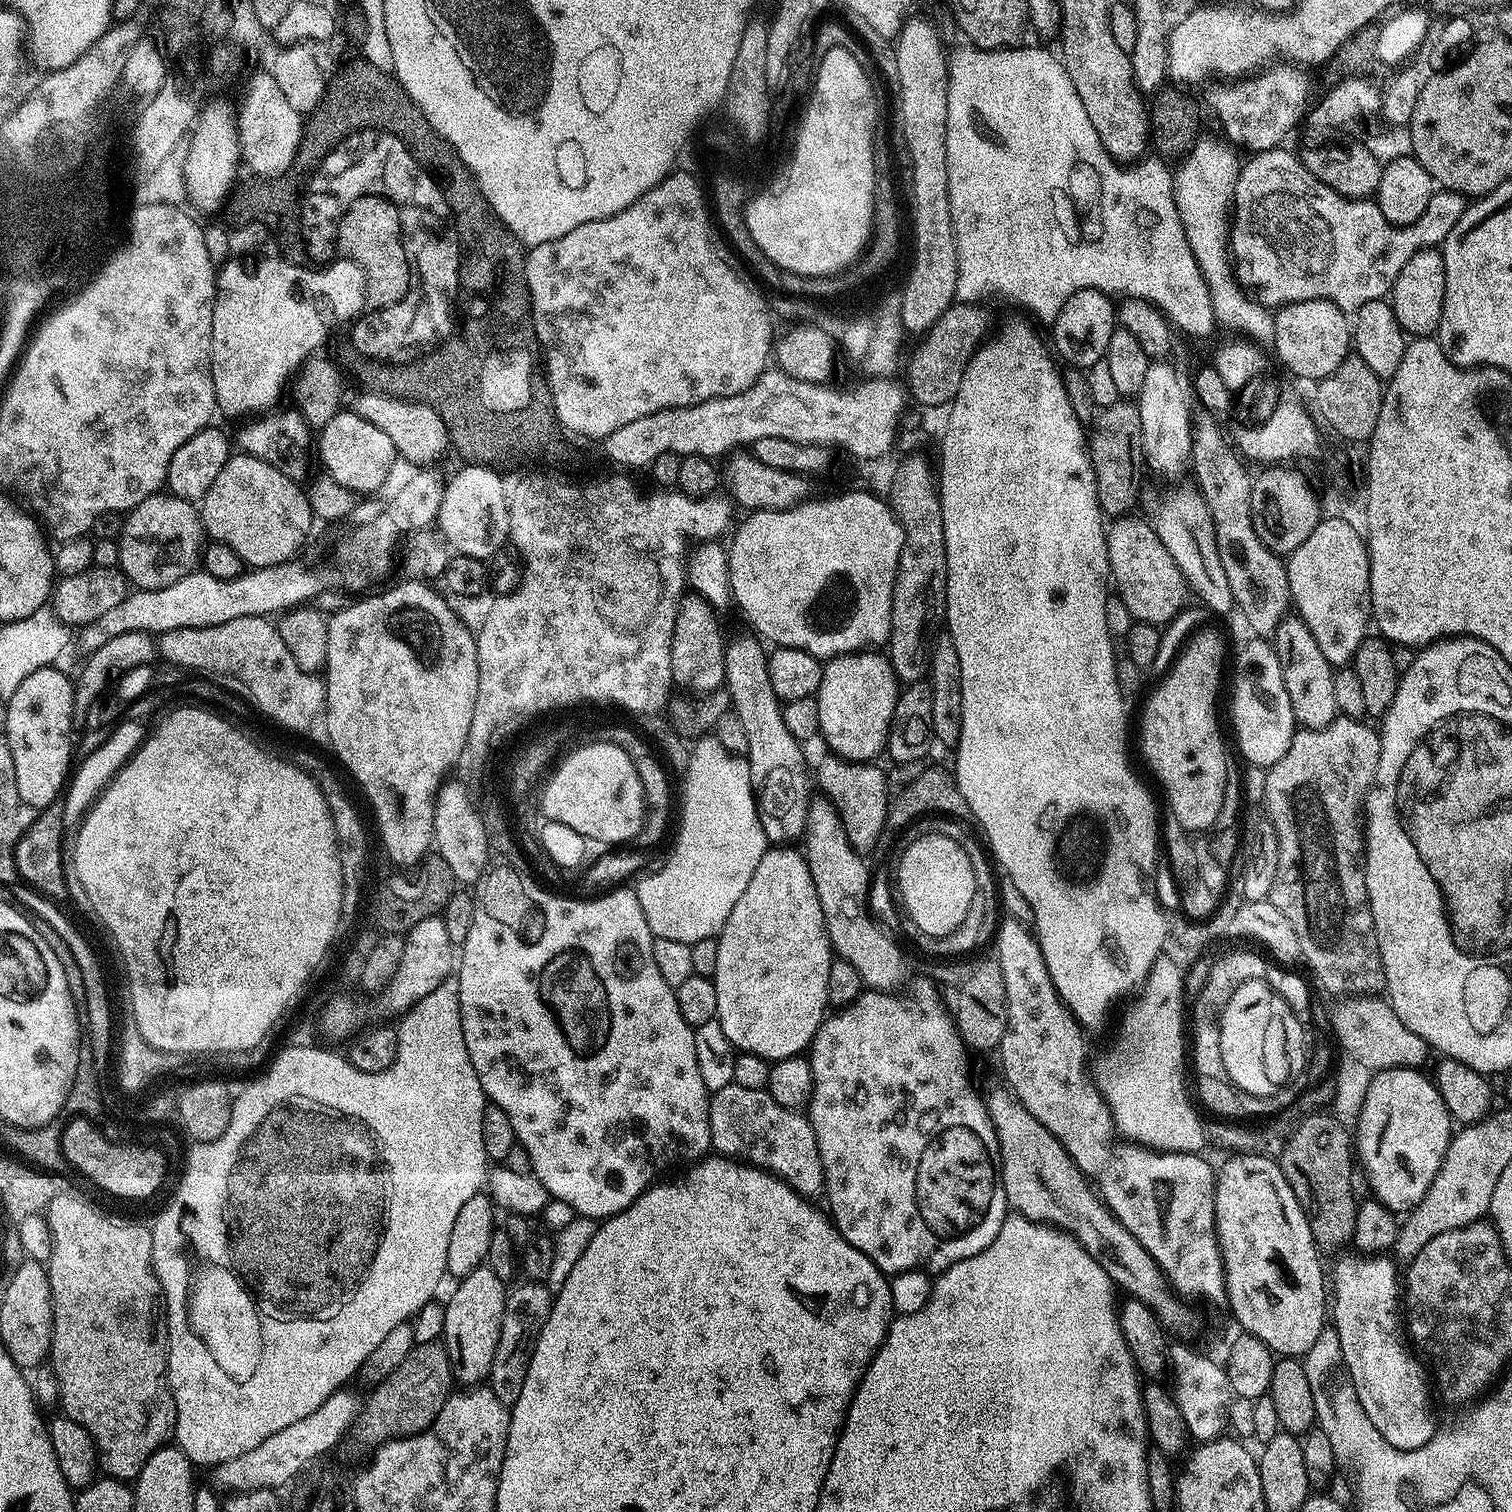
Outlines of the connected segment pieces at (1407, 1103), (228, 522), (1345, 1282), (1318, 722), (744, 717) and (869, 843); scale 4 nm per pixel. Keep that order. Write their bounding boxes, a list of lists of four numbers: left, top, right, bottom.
[[1354,1068,1454,1214],[198,454,314,569],[1330,1254,1438,1452],[1274,614,1338,730],[724,634,808,846],[816,754,890,854]]

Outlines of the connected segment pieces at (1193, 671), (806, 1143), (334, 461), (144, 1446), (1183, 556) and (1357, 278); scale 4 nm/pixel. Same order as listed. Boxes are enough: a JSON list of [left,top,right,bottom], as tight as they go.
[[1140,628,1230,833],[708,1083,824,1198],[318,410,398,494],[46,1194,169,1482],[1150,486,1234,612],[1230,146,1469,314]]

